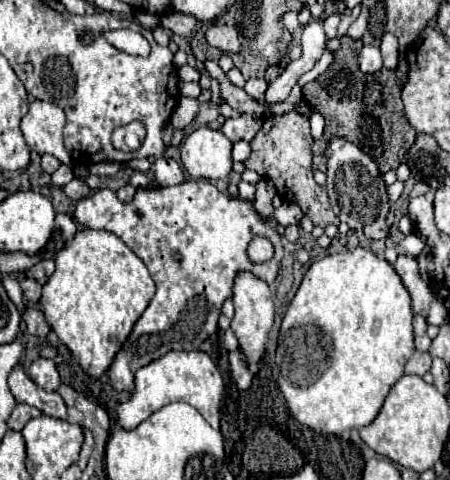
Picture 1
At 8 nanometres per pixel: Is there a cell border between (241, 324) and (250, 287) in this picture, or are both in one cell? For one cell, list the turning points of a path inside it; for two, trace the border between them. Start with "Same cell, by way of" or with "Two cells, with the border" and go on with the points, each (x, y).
Same cell, by way of (240, 292)

